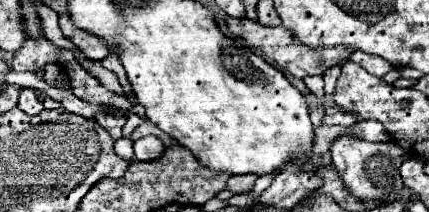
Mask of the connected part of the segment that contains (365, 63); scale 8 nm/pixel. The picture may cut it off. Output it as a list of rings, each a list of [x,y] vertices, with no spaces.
[[[355,50],[355,52],[349,56],[349,62],[361,64],[369,74],[379,76],[379,78],[381,78],[383,74],[387,74],[389,70],[393,70],[393,66],[391,66],[387,60],[383,60],[383,58],[379,58],[379,56],[365,54],[365,52],[361,52],[361,50]]]

